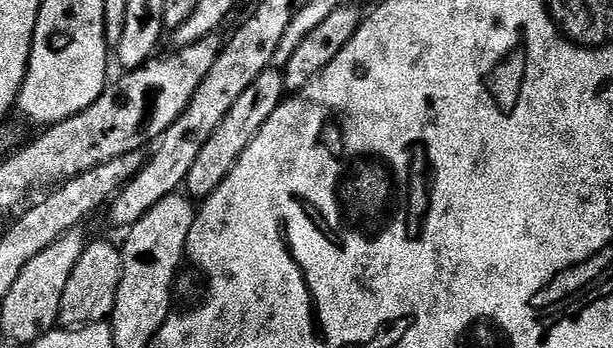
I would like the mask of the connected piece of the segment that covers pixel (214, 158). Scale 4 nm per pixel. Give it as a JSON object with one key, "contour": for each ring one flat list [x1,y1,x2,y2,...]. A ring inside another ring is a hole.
{"contour":[[281,69,265,70,260,72,260,76,256,76,256,80,252,80,251,86,236,99,236,104,232,104,228,116,224,116,224,124,220,124,220,128,216,128,216,132,212,132,212,137,209,138,208,144,204,144,196,164,192,164,192,172,188,172,184,187,185,193,191,199,205,200,214,195,216,188,220,188,220,184,224,184,224,180,232,172,232,168,236,168,240,156,244,156,244,148,248,148,248,144,252,144,256,132,260,132,260,128,264,128,268,116,272,116,272,112,276,112,276,108,284,101,287,94]]}

